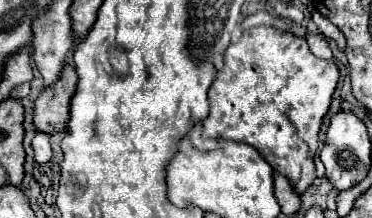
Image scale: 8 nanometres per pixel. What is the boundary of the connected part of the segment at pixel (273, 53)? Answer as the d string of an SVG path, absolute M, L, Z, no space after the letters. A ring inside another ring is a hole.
M272 26L248 28L238 42L232 42L224 52L224 68L216 72L214 84L210 86L210 114L202 122L206 138L224 138L246 142L254 146L262 158L272 164L278 172L286 174L296 192L308 190L314 182L314 154L318 150L318 132L322 118L328 112L332 92L338 84L338 66L330 60L316 58L306 44L306 38L292 36Z

